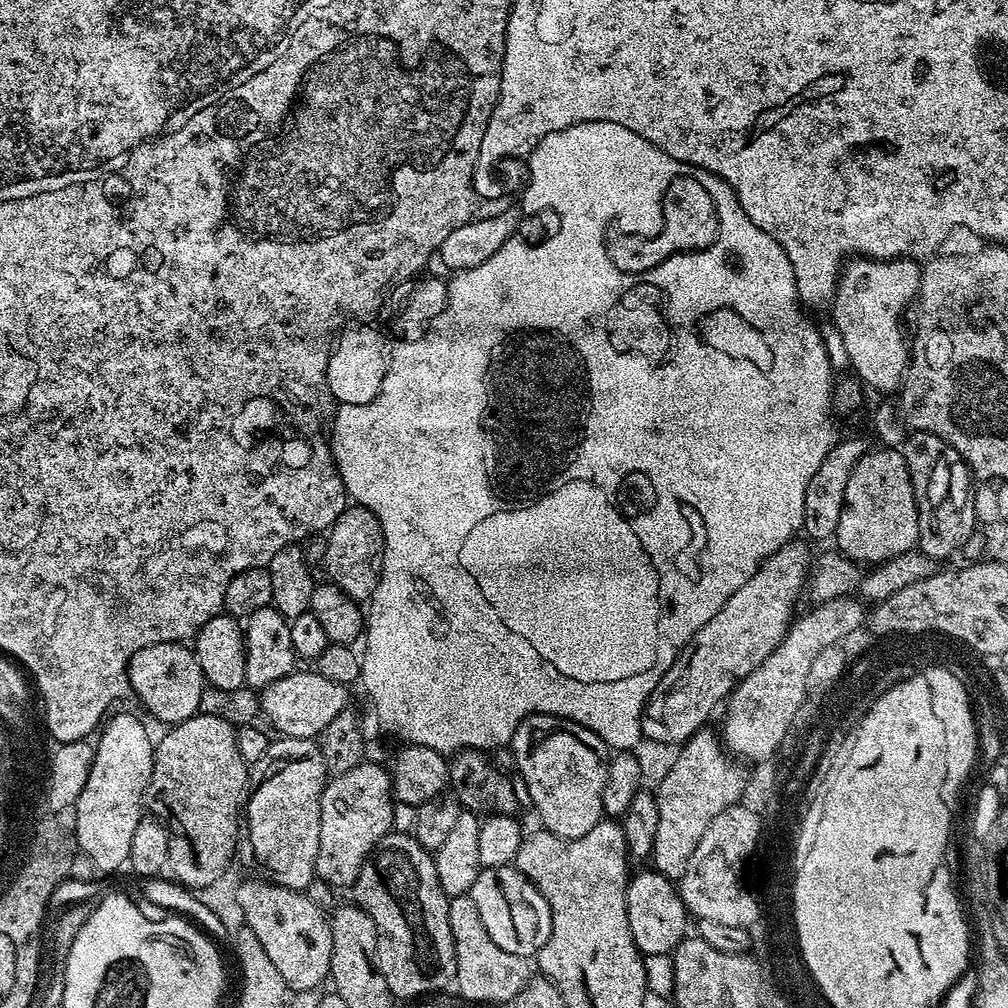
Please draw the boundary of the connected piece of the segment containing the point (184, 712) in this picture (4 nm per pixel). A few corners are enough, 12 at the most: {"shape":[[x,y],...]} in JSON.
{"shape":[[187,643],[128,663],[135,699],[164,726],[200,712],[206,681]]}

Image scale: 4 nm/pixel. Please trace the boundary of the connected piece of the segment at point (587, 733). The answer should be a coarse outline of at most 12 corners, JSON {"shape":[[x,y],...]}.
{"shape":[[541,712],[510,751],[547,831],[604,816],[608,745]]}

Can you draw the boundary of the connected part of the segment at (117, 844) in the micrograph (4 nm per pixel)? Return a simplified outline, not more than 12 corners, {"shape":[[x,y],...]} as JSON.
{"shape":[[128,712],[99,729],[76,843],[100,874],[127,865],[154,736]]}

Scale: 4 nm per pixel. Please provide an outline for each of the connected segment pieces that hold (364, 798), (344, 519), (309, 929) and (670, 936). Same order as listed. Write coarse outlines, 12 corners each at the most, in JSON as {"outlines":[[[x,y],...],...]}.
{"outlines":[[[363,762],[325,783],[317,877],[355,885],[393,831],[392,777]],[[368,508],[327,529],[327,579],[351,600],[378,590],[384,535]],[[248,880],[243,923],[292,992],[329,979],[332,925],[303,891]],[[655,870],[628,881],[626,918],[644,956],[689,935],[679,887]]]}

